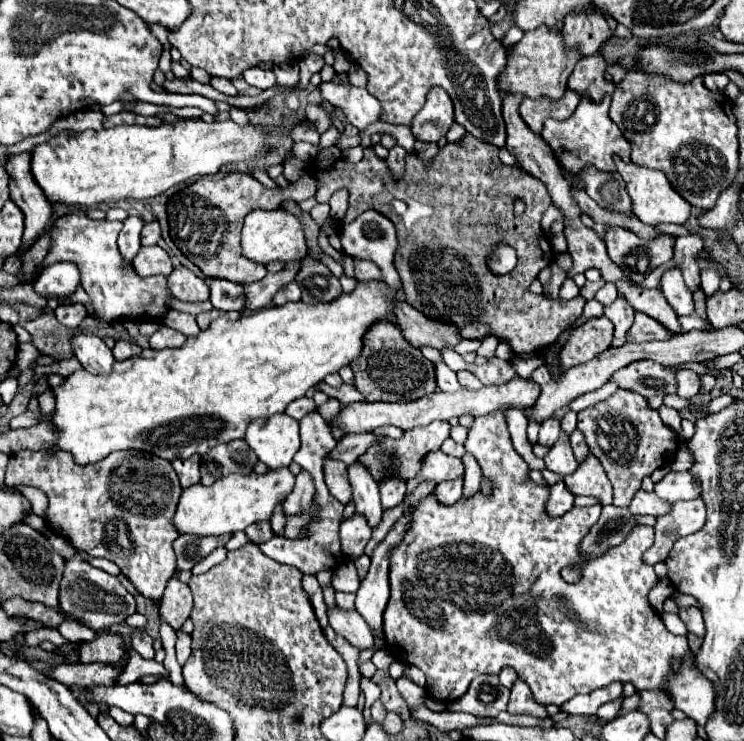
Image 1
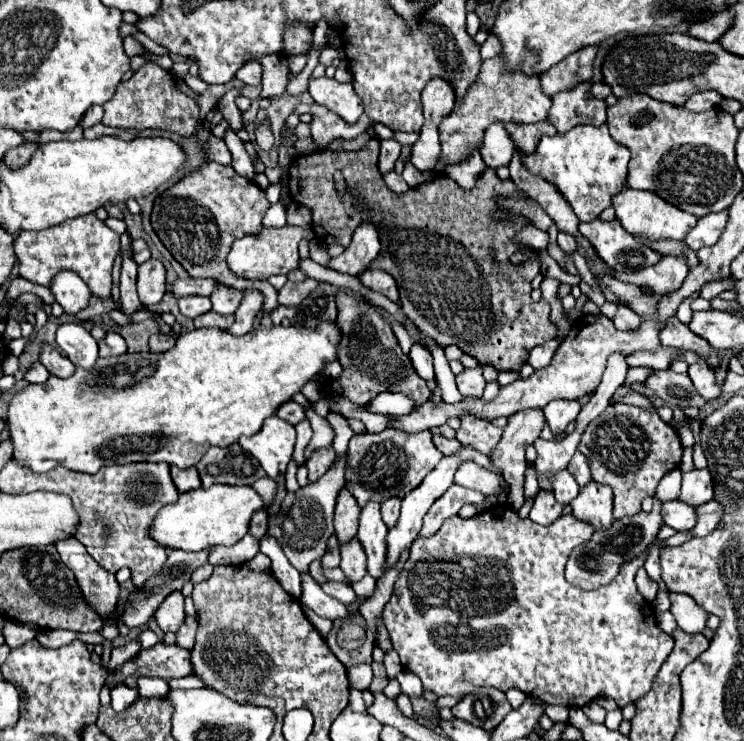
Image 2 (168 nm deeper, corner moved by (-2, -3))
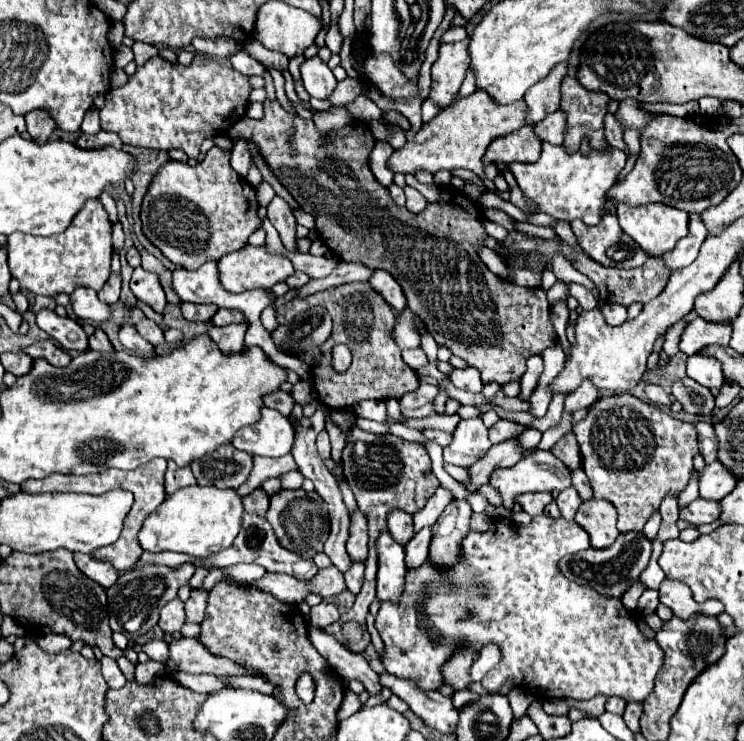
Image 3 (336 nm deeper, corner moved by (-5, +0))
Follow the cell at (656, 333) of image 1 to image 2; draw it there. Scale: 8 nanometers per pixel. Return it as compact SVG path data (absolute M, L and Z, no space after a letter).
M618 306L616 316L612 316L612 322L618 330L636 330L640 326L640 316L636 312L632 312L626 306Z

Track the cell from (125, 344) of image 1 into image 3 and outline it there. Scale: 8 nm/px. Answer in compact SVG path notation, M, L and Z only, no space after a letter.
M96 328L95 333L89 337L89 349L93 351L113 351L113 345L103 329Z

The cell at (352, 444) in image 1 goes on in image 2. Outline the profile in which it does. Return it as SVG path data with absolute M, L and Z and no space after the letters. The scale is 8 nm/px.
M346 456L336 460L334 466L320 480L316 480L316 484L310 484L310 486L300 488L296 492L288 492L280 504L278 514L268 518L270 526L268 526L266 536L278 540L278 544L282 546L290 564L300 572L306 572L314 560L324 556L326 542L334 534L332 520L334 520L336 496L340 494L340 488L346 486L344 466L346 466Z

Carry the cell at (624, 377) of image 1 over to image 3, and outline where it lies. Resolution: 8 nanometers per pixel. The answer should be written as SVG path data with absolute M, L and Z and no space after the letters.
M683 377L671 385L671 395L683 405L685 411L707 415L715 407L715 397L709 389L703 389L695 379Z

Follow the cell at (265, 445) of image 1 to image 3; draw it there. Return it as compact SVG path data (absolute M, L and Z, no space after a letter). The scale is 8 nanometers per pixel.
M263 407L261 419L255 425L239 429L231 443L251 455L283 457L291 451L293 441L295 433L291 431L289 419L269 407Z

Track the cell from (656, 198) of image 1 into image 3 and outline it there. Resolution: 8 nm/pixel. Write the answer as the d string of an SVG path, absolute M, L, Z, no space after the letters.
M619 203L617 205L617 217L621 229L635 239L651 257L659 257L675 247L675 243L689 233L689 213L683 213L679 209L671 209L663 203L647 203L647 205L629 205Z

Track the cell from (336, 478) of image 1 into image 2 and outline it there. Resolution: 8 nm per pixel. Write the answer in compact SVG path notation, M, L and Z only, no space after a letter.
M342 488L336 504L336 514L334 514L334 526L336 526L336 538L338 542L346 542L356 538L356 528L358 528L358 516L360 516L360 506L356 500L350 496L346 488Z

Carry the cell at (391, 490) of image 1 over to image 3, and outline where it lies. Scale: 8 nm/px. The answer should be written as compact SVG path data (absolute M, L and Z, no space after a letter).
M397 507L387 513L387 527L389 527L389 533L393 535L393 539L401 545L405 545L413 537L412 515Z

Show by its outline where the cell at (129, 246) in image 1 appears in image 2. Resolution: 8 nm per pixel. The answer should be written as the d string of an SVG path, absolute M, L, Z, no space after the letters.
M122 234L122 250L124 250L124 264L120 274L120 310L128 318L140 310L140 300L136 294L136 262L130 254L130 236Z

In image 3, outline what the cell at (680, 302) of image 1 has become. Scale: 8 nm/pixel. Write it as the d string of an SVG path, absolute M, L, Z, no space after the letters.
M691 215L691 221L689 221L689 235L685 239L681 239L675 249L671 249L669 253L661 255L659 259L671 269L671 271L677 271L677 269L683 269L687 265L691 265L695 261L695 257L699 255L699 249L703 245L707 237L707 229L701 221L699 215Z

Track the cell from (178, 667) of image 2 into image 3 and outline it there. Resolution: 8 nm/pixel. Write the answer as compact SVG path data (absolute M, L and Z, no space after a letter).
M193 637L193 639L173 639L169 643L169 661L175 663L177 671L191 673L191 675L253 675L253 671L243 669L241 665L227 661L225 657L215 657L207 653L207 649Z

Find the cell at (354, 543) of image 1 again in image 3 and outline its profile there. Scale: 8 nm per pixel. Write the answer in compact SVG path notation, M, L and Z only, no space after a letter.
M353 561L351 567L345 571L345 583L347 583L347 589L351 593L359 593L361 585L363 585L363 571L365 571L365 563L363 561Z

